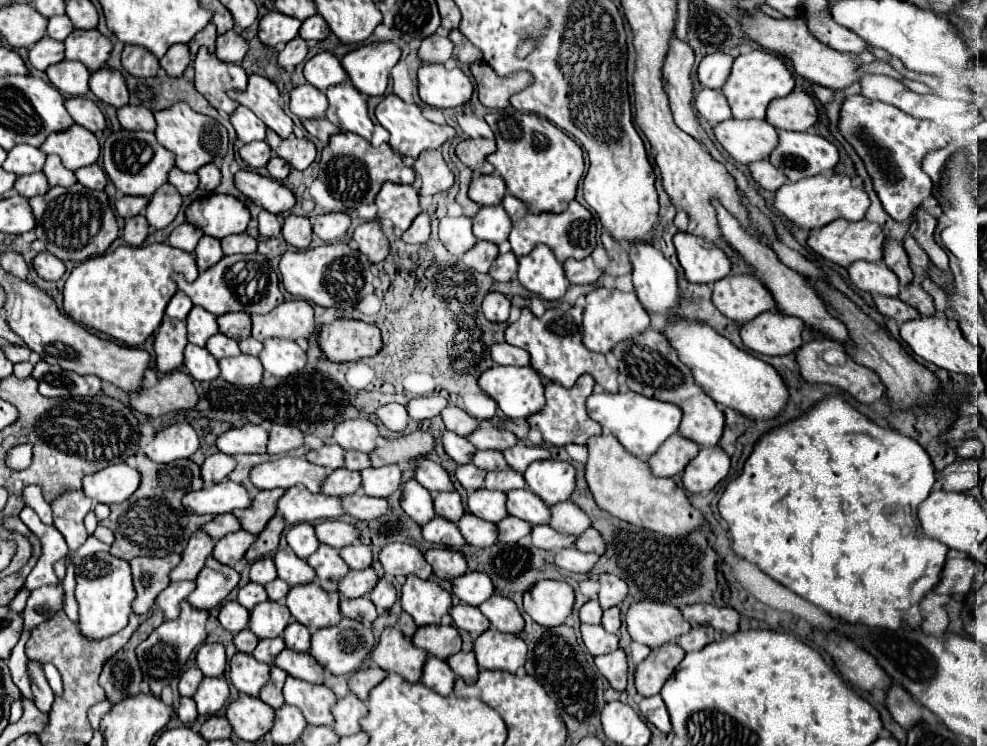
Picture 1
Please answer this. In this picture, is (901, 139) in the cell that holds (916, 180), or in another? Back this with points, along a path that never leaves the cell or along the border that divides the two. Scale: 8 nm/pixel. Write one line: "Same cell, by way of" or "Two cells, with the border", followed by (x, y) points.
Same cell, by way of (896, 148), (893, 135)

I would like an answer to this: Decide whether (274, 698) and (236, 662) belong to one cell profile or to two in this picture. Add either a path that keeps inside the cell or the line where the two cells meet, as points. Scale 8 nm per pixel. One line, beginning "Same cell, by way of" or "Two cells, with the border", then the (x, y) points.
Two cells, with the border (259, 697), (260, 689), (264, 685), (266, 685), (266, 683), (268, 683), (269, 678), (271, 677), (271, 666)

